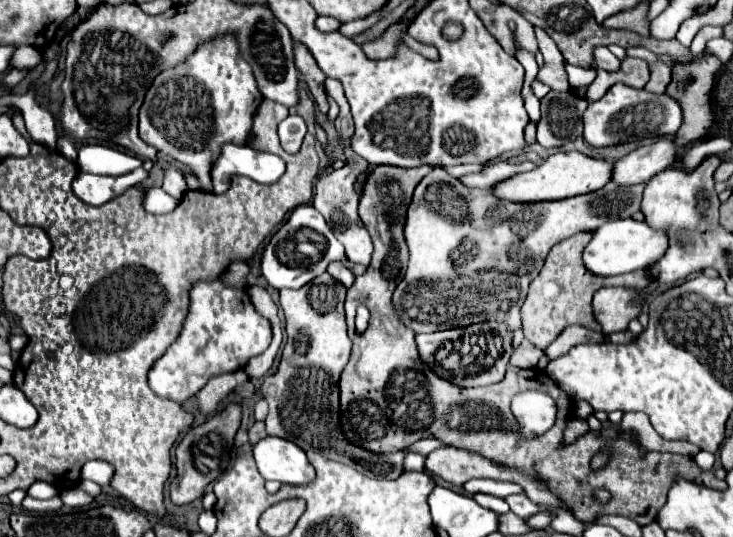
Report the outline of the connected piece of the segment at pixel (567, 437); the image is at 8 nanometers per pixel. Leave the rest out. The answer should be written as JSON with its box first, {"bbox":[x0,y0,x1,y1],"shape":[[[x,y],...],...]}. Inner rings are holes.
{"bbox":[562,416,586,446],"shape":[[[572,416],[566,422],[566,430],[564,430],[564,440],[562,440],[562,446],[568,446],[570,442],[578,440],[582,434],[586,434],[586,420],[581,419],[577,416]]]}

